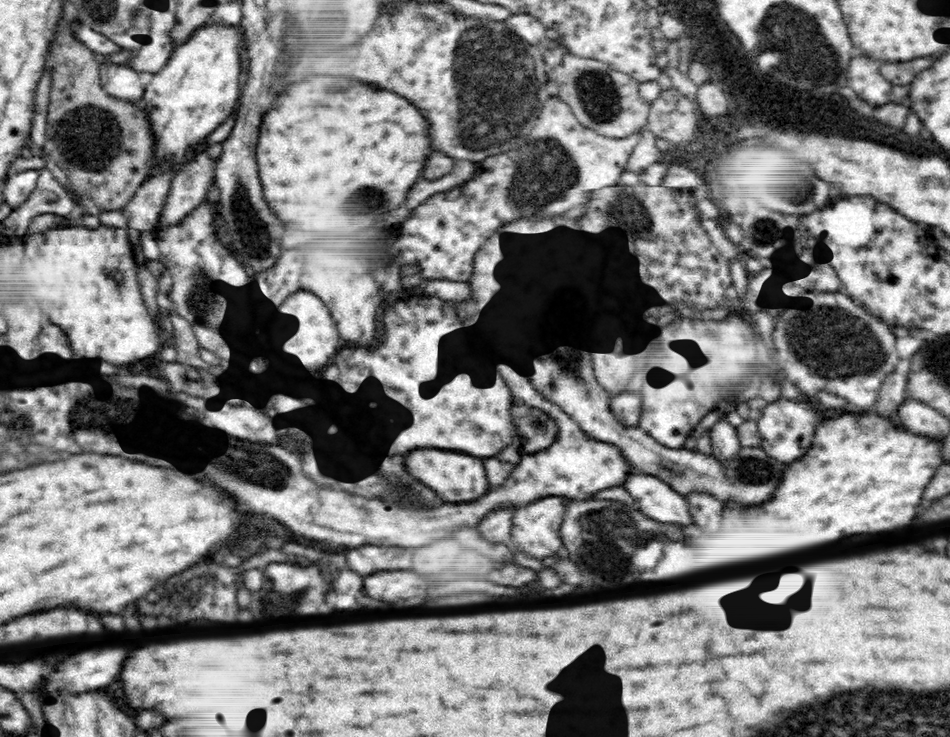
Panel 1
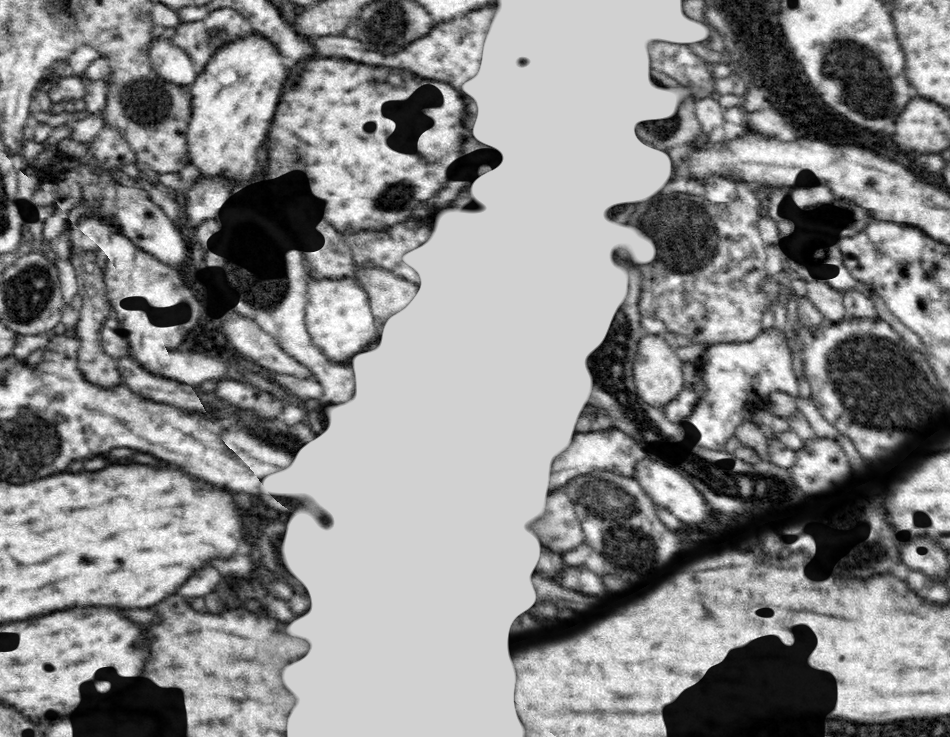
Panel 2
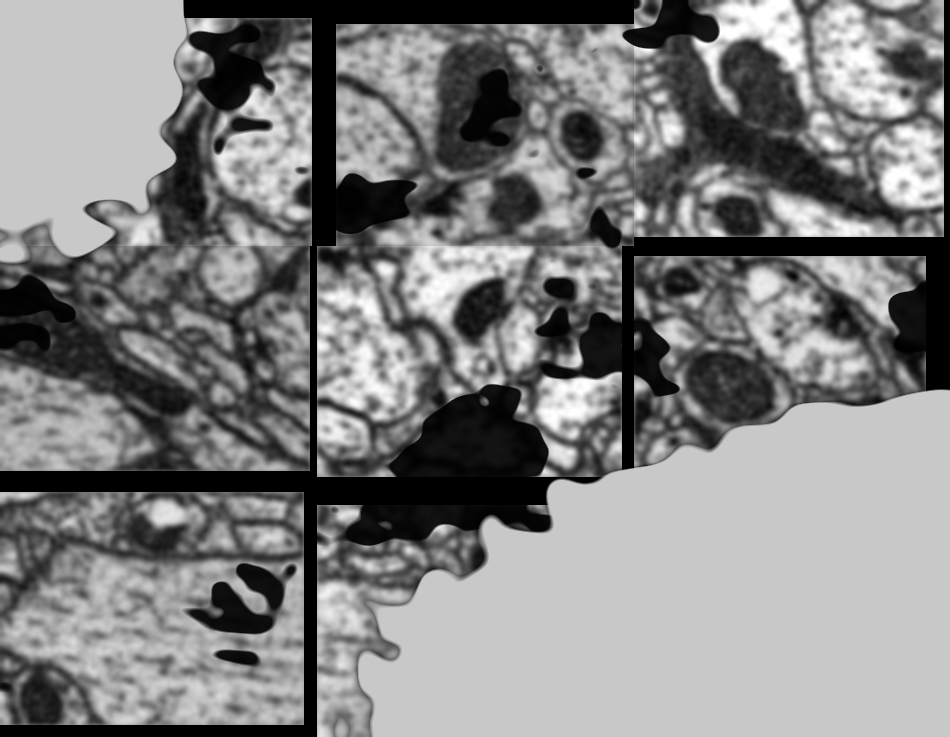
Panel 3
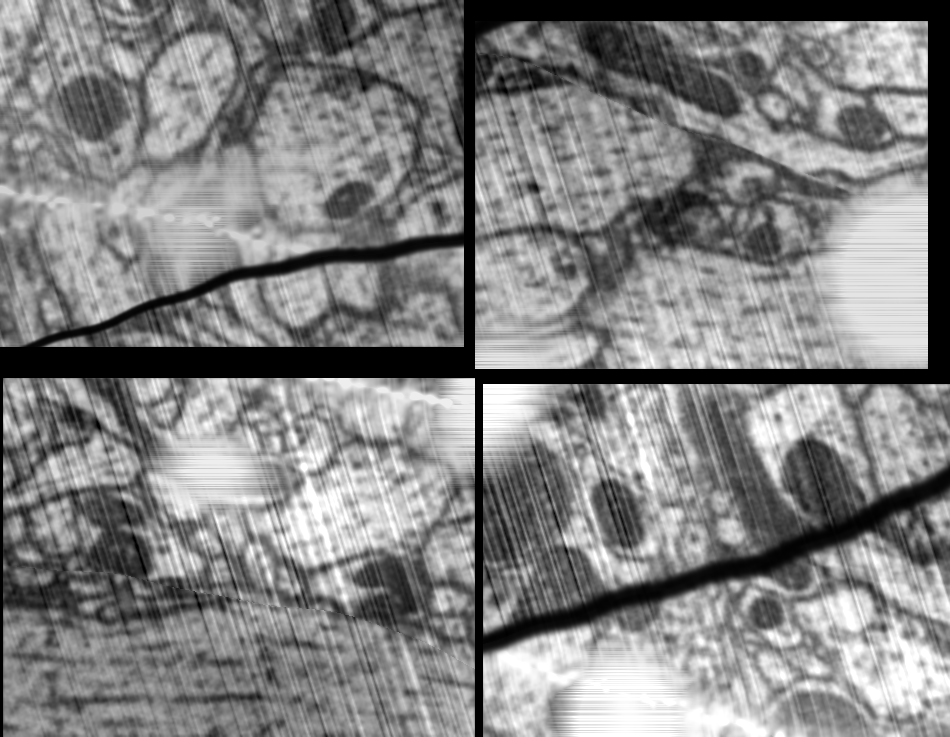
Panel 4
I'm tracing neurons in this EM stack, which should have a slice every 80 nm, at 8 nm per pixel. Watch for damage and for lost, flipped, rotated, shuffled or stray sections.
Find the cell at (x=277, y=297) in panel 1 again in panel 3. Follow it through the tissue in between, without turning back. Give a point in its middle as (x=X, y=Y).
(x=155, y=278)

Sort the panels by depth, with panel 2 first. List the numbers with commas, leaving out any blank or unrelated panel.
2, 4, 1, 3

